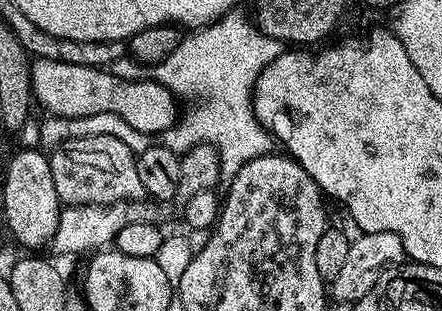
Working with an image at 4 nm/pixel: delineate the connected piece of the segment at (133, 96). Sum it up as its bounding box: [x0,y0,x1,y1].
[30,59,180,138]

